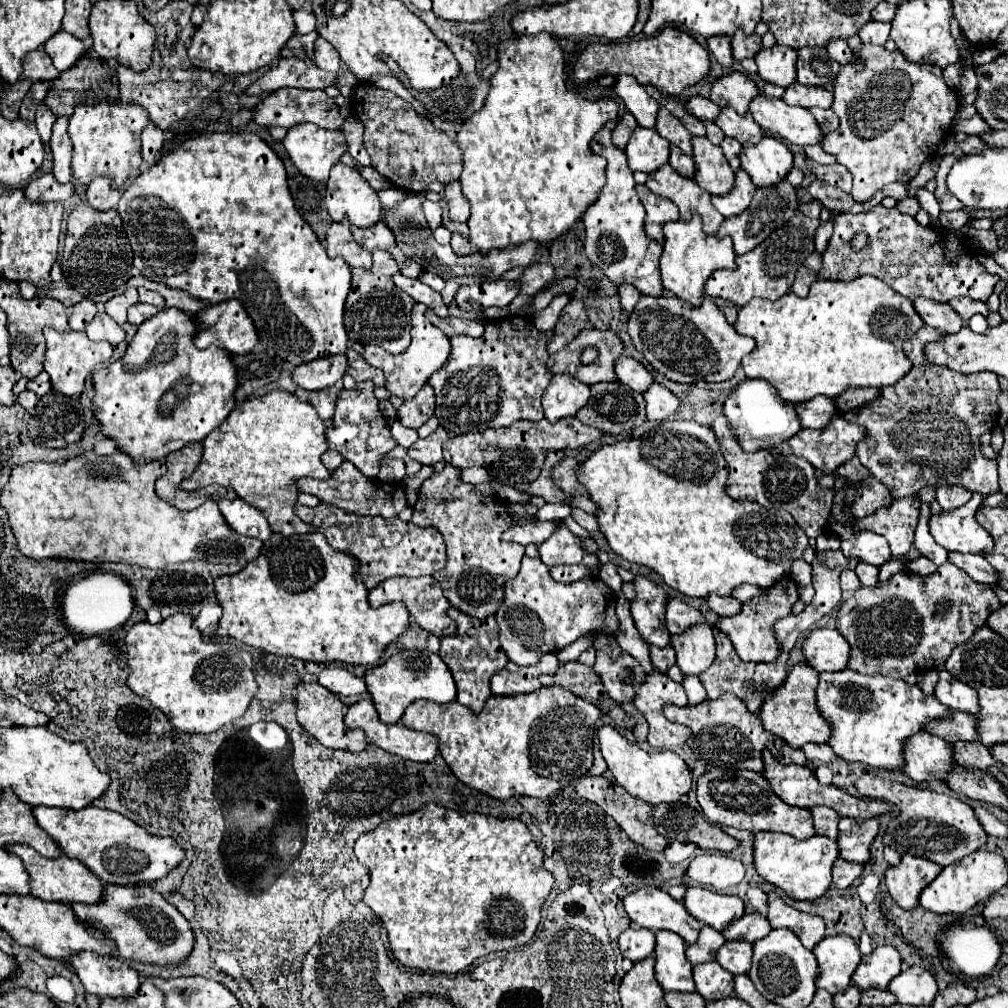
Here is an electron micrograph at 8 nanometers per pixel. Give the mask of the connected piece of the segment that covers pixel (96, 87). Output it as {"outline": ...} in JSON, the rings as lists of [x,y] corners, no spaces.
{"outline":[[[85,53],[71,69],[59,73],[59,77],[55,81],[51,81],[51,87],[47,91],[45,97],[45,105],[59,117],[59,115],[67,115],[71,117],[73,107],[87,103],[87,105],[95,105],[101,101],[113,101],[119,97],[119,83],[117,83],[117,73],[109,67],[107,61],[103,59],[93,59],[89,53]]]}

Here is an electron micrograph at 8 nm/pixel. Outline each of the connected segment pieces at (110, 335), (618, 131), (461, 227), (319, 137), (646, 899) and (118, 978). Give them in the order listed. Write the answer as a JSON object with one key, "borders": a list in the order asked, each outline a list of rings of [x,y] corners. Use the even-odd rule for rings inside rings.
{"borders":[[[[97,313],[85,333],[91,341],[109,341],[111,345],[125,341],[125,331],[107,313]]],[[[625,113],[625,115],[619,119],[617,127],[613,129],[613,143],[615,143],[619,149],[625,149],[625,145],[627,145],[627,141],[629,141],[629,137],[631,137],[631,133],[633,133],[635,127],[637,127],[635,117],[633,117],[631,113]]],[[[443,205],[443,227],[447,227],[451,233],[463,233],[465,237],[467,237],[467,233],[469,233],[469,227],[467,227],[465,223],[455,223],[455,221],[449,219],[449,209],[447,209],[447,205]]],[[[301,123],[287,131],[283,145],[295,167],[309,179],[325,183],[331,167],[347,151],[341,131],[321,129],[313,123]]],[[[643,887],[629,893],[623,899],[625,911],[633,923],[651,931],[673,931],[685,939],[685,943],[695,943],[701,931],[701,923],[683,909],[681,901],[675,901],[669,893],[657,887]]],[[[77,953],[71,957],[71,965],[77,971],[87,993],[105,997],[135,997],[141,985],[139,973],[125,961],[115,957],[101,957],[95,953]]]]}

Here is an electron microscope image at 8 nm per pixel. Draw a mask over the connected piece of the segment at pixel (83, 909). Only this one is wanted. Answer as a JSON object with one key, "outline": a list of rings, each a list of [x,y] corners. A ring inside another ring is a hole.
{"outline":[[[107,885],[101,903],[95,905],[73,903],[71,907],[79,921],[87,925],[97,923],[105,937],[117,943],[117,949],[125,959],[161,967],[163,965],[179,967],[187,961],[187,957],[193,951],[193,931],[189,927],[189,921],[149,885],[137,887]]]}

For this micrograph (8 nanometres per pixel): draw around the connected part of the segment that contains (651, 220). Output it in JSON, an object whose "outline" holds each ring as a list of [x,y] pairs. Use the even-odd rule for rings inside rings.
{"outline":[[[637,185],[637,195],[641,199],[641,203],[645,205],[645,233],[649,239],[657,241],[657,243],[663,243],[663,223],[667,221],[675,221],[679,219],[679,209],[667,201],[665,197],[659,197],[655,193],[651,193],[645,185]]]}

